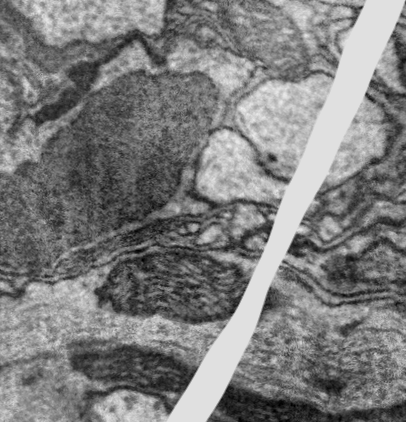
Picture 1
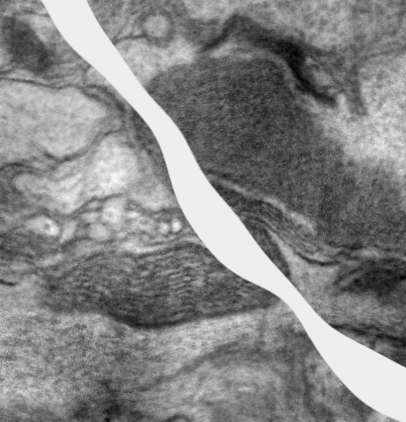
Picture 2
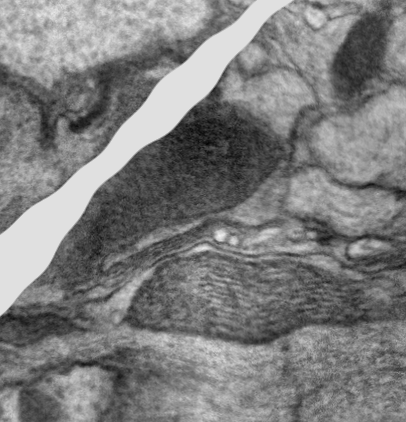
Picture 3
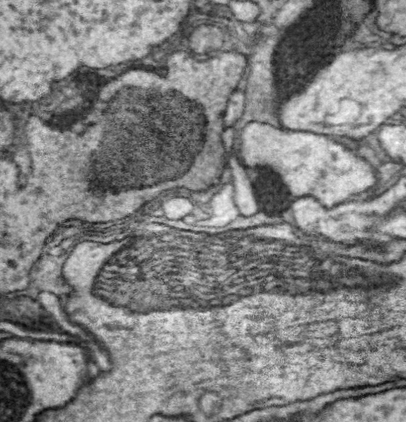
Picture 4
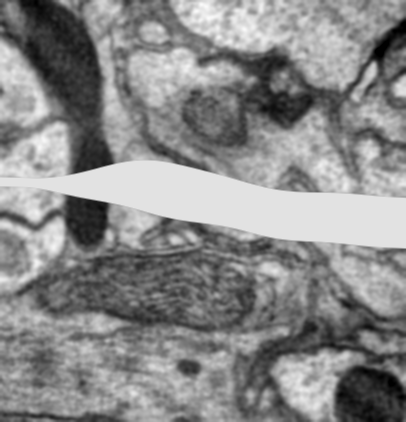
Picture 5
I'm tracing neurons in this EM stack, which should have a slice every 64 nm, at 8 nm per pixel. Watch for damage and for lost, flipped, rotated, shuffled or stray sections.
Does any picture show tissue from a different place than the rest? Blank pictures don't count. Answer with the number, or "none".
none

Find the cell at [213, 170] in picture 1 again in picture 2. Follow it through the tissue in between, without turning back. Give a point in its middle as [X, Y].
[109, 167]

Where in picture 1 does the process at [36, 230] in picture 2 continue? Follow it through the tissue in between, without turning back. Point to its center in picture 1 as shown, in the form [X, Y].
[330, 228]

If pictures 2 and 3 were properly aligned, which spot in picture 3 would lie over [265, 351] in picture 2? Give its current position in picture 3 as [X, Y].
[144, 372]

